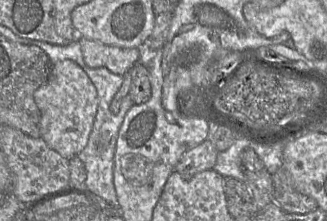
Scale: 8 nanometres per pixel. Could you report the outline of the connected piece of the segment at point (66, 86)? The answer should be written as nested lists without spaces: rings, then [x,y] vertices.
[[[74,61],[52,65],[49,79],[36,90],[35,103],[40,111],[40,138],[49,148],[70,160],[87,145],[97,113],[97,90],[83,69]]]

